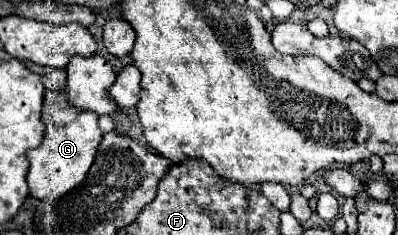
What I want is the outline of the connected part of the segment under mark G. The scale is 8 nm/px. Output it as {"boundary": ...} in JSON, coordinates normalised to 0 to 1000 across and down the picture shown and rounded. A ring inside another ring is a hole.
{"boundary":[[[118,391],[118,417],[113,417],[118,570],[98,630],[83,630],[68,647],[68,672],[73,672],[68,783],[73,783],[78,834],[88,834],[93,851],[148,851],[214,766],[259,579],[259,562],[244,536],[244,502],[249,502],[244,485],[188,468],[168,434],[163,391],[153,400]]]}

